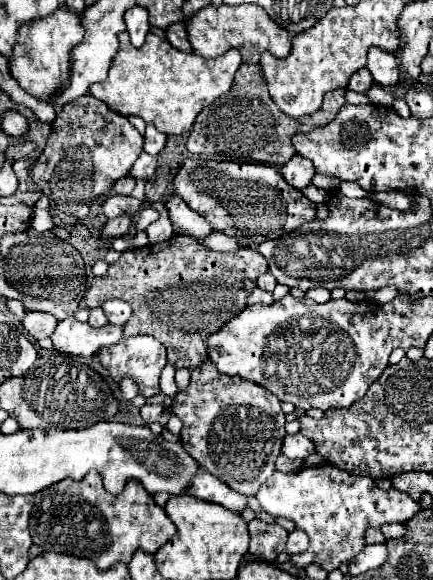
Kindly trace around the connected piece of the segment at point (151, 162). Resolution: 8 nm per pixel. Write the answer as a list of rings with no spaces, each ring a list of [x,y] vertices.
[[[143,152],[135,160],[135,164],[131,168],[131,176],[133,178],[145,178],[145,180],[149,180],[155,174],[155,168],[157,168],[157,158],[155,156],[149,156],[147,152]]]

